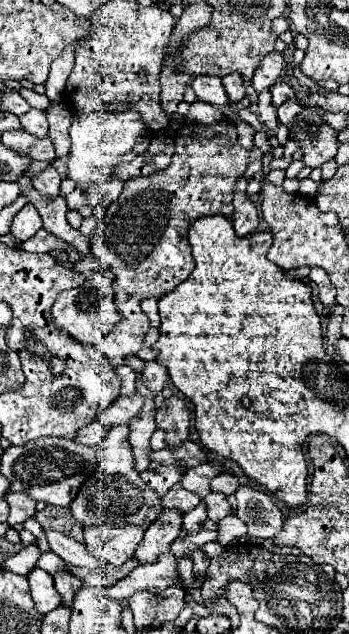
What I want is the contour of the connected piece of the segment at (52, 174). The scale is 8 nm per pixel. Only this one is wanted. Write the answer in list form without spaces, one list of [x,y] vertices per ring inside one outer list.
[[[47,167],[43,173],[39,173],[33,181],[33,187],[43,195],[43,197],[57,197],[59,195],[59,183],[61,183],[61,177],[59,173],[55,171],[55,167]]]

